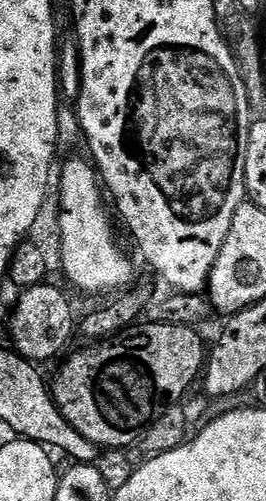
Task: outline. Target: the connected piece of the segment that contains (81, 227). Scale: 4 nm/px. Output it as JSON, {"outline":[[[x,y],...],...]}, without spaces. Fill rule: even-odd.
{"outline":[[[87,158],[84,159],[70,160],[60,175],[60,247],[68,251],[68,268],[65,269],[64,275],[72,279],[73,285],[80,291],[116,293],[133,282],[132,263],[116,244],[116,231],[112,228],[112,219],[108,216],[107,209],[104,208],[106,195],[102,190],[102,180],[95,166]]]}

